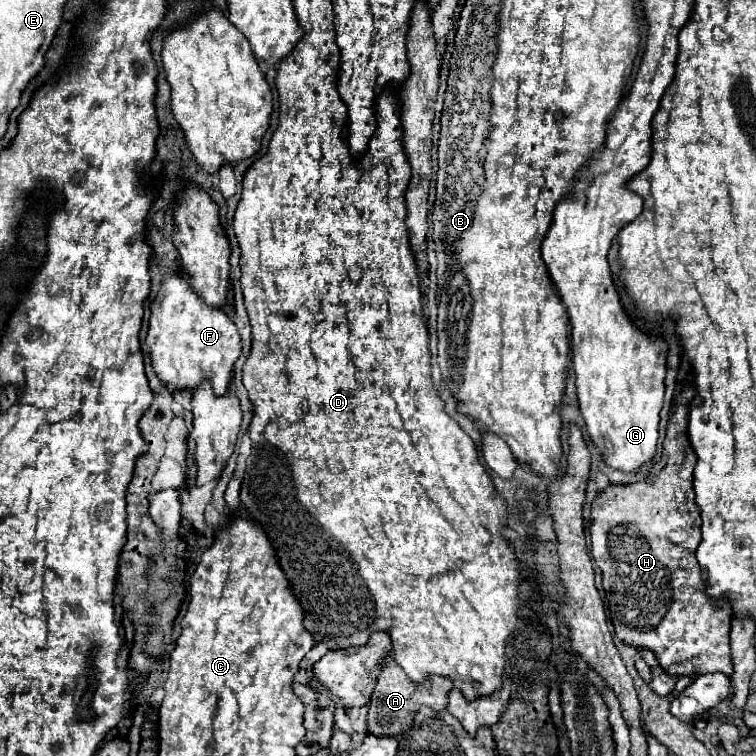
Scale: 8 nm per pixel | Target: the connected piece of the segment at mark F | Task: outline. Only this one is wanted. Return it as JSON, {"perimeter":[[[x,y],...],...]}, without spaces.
{"perimeter":[[[169,273],[151,303],[147,345],[157,377],[171,389],[195,389],[203,379],[213,383],[215,393],[225,393],[233,365],[241,355],[241,337],[235,323],[221,311],[209,307],[193,289],[187,273]]]}

